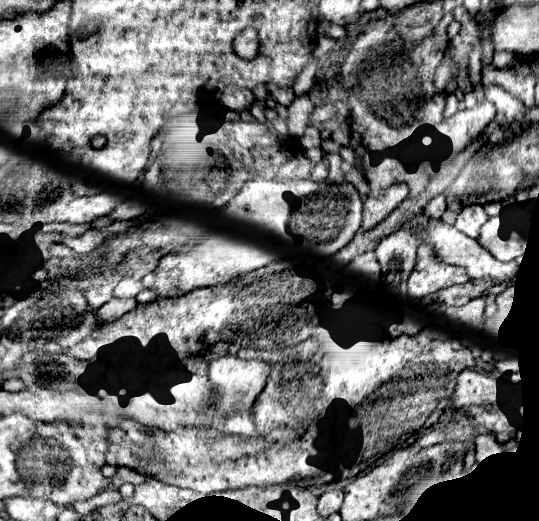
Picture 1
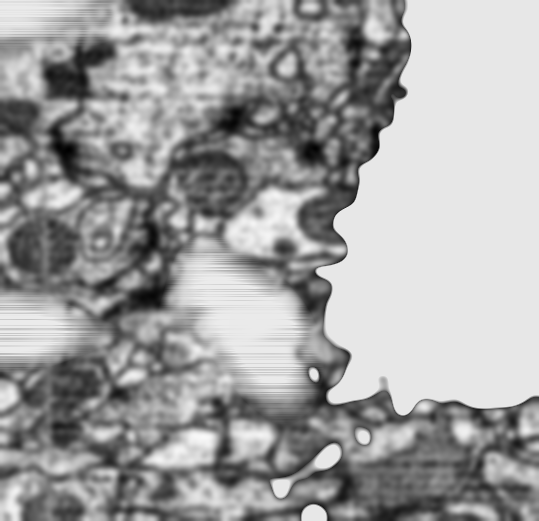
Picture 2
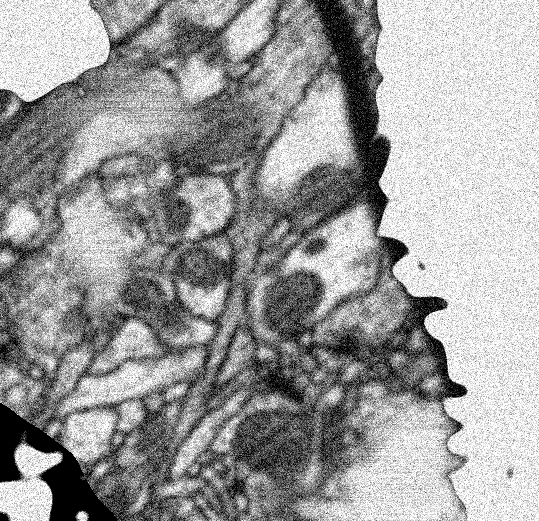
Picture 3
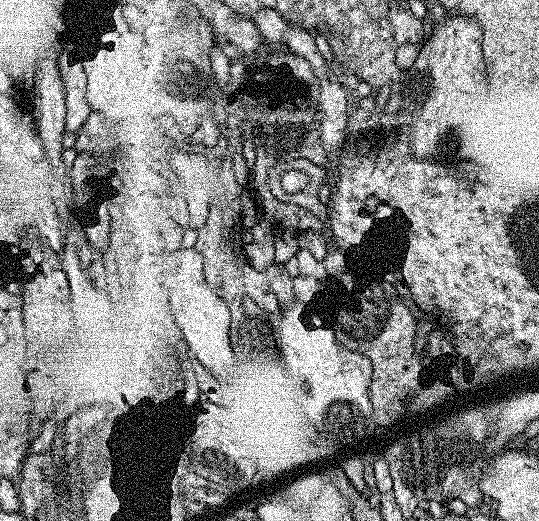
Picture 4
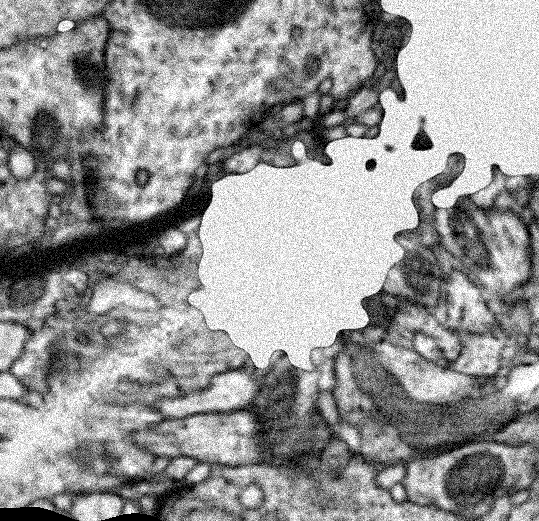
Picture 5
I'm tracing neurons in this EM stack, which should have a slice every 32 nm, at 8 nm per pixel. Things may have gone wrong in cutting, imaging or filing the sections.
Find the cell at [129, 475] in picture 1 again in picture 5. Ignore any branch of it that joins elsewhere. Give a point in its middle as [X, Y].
[179, 466]

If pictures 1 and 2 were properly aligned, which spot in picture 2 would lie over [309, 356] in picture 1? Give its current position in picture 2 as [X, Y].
[316, 426]

